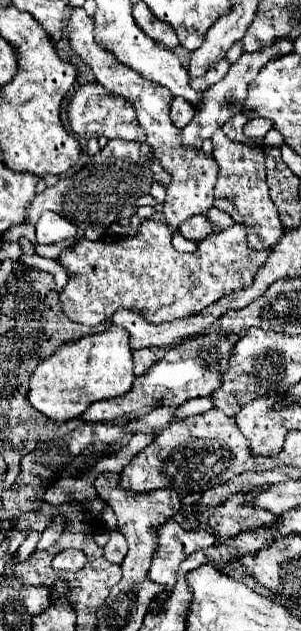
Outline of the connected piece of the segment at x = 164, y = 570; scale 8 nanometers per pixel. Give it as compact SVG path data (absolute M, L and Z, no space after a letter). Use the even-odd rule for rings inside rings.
M174 519L162 525L162 529L158 529L158 539L160 539L160 547L152 557L150 579L154 583L164 585L166 591L154 601L156 603L154 609L158 609L158 605L164 603L166 595L170 595L170 589L174 589L178 565L186 559L186 555L194 553L196 549L214 545L214 535L210 535L208 531L204 529L186 531Z

